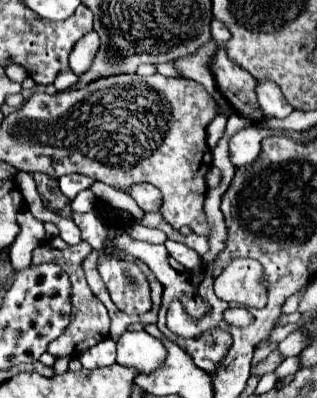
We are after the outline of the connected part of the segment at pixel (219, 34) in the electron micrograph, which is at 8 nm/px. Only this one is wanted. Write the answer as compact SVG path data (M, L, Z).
M212 20L210 28L212 28L212 38L214 38L214 40L218 40L218 42L226 42L226 40L230 38L228 28L224 28L224 24L222 24L220 20Z

